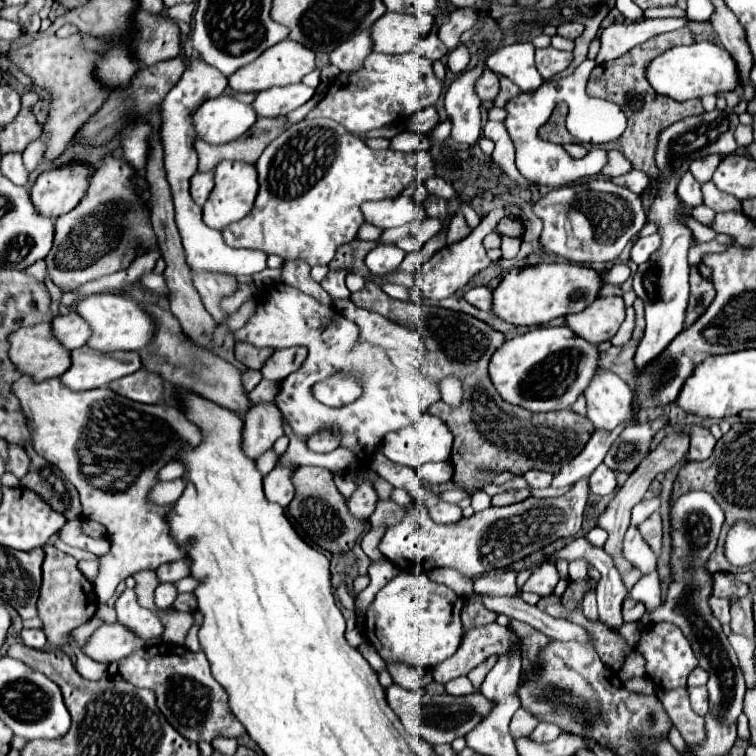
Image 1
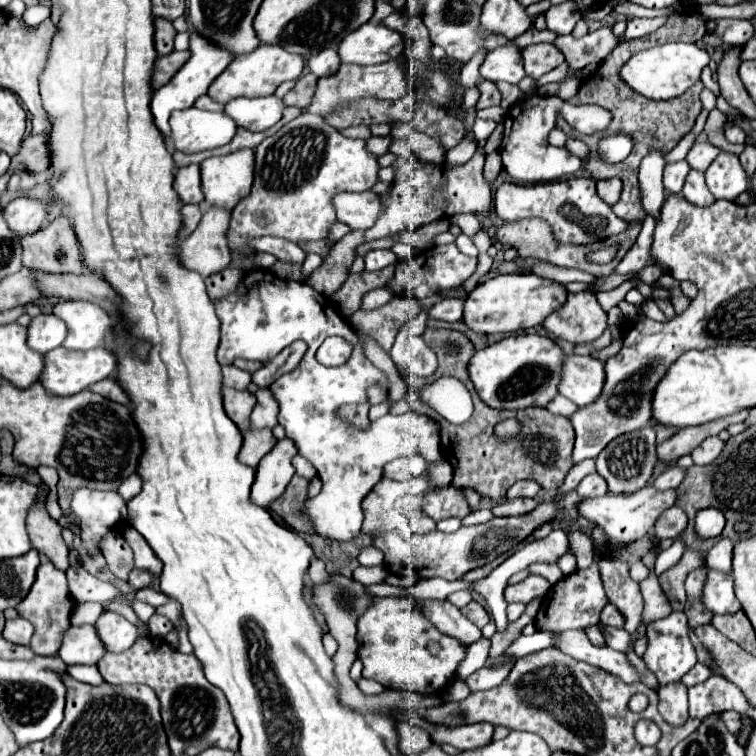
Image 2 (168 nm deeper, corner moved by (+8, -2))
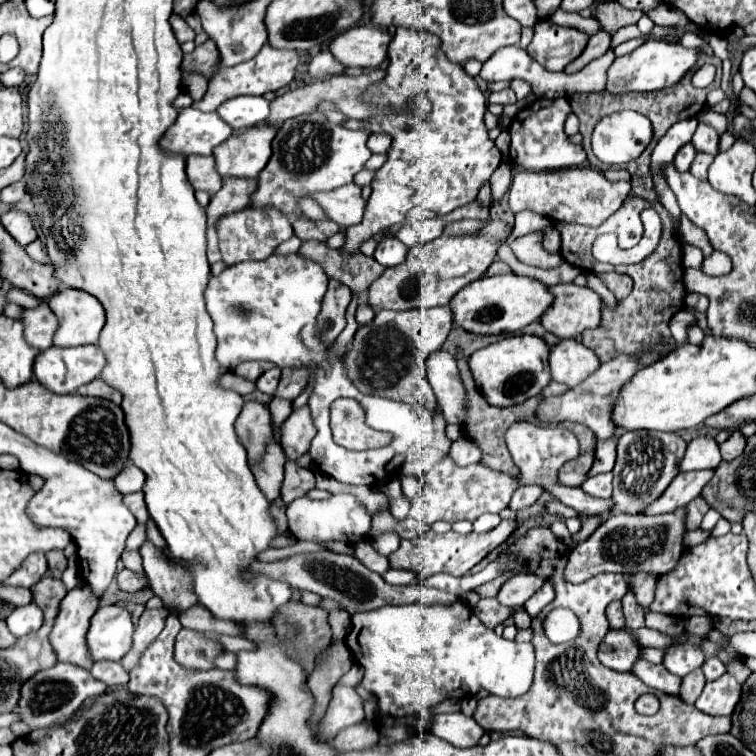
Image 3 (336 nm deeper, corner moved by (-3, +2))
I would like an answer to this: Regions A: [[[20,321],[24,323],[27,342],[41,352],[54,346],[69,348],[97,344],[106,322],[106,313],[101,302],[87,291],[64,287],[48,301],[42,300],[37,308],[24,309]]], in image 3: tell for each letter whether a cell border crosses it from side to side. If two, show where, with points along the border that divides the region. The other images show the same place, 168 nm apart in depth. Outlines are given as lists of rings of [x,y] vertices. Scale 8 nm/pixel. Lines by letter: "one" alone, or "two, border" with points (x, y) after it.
A: two, border (47, 301), (48, 307), (56, 316), (59, 324), (53, 337), (54, 345)

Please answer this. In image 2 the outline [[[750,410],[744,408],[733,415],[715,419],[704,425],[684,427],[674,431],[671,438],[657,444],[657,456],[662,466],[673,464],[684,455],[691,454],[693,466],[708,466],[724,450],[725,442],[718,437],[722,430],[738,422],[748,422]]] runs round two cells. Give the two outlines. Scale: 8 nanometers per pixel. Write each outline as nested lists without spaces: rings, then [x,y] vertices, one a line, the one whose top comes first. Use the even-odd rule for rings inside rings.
[[[744,408],[733,415],[727,415],[721,419],[715,419],[704,425],[693,427],[684,427],[674,431],[671,438],[663,443],[657,444],[657,456],[659,463],[662,466],[673,464],[676,460],[684,455],[691,454],[697,445],[701,445],[702,441],[710,436],[718,436],[722,430],[726,430],[729,425],[737,424],[738,422],[748,422],[748,414],[750,410]]]
[[[707,437],[701,445],[697,445],[696,449],[691,452],[693,466],[708,466],[719,457],[724,450],[724,446],[725,442],[720,437]]]

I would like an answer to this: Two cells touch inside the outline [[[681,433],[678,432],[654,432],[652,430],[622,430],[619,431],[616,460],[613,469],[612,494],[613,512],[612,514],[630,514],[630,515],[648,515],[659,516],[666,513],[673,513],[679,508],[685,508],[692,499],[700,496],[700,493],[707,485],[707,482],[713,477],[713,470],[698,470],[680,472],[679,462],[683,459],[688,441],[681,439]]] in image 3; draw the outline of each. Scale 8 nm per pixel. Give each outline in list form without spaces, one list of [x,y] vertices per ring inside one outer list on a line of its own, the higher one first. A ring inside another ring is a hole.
[[[622,430],[619,431],[616,460],[613,469],[612,494],[613,512],[612,514],[642,514],[644,506],[651,504],[655,498],[659,498],[663,490],[671,484],[671,481],[679,474],[678,465],[683,459],[688,441],[681,439],[681,433],[678,432],[654,432],[652,430]]]
[[[711,469],[679,472],[659,498],[655,498],[651,504],[644,506],[642,515],[659,516],[685,508],[692,499],[700,496],[703,487],[707,485],[711,477],[713,477]]]

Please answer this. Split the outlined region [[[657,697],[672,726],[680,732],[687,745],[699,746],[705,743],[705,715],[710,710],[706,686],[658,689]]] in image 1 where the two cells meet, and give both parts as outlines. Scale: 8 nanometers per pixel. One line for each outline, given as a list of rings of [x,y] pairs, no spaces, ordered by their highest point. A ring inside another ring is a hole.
[[[706,686],[687,688],[690,705],[697,715],[705,717],[709,713],[709,693]]]
[[[687,688],[658,689],[657,697],[668,714],[672,726],[680,732],[687,745],[699,746],[705,743],[707,736],[705,717],[693,711]]]

